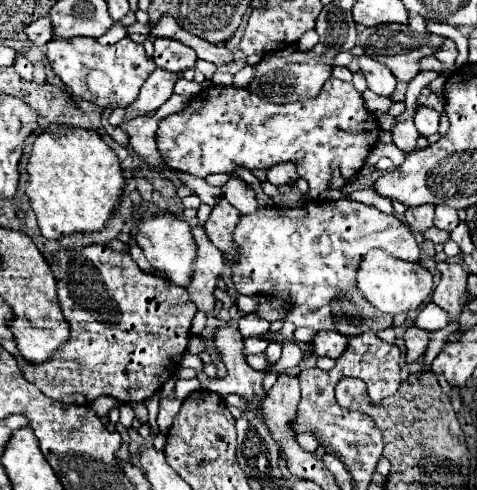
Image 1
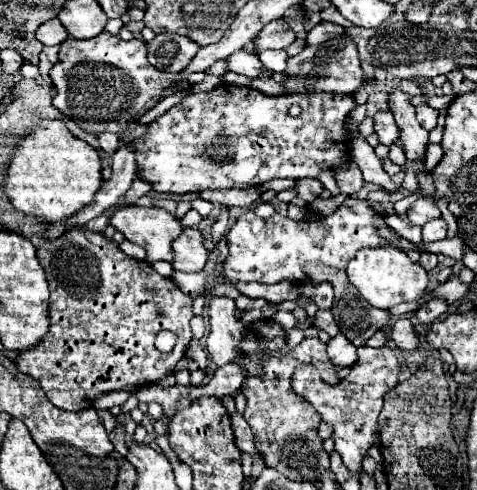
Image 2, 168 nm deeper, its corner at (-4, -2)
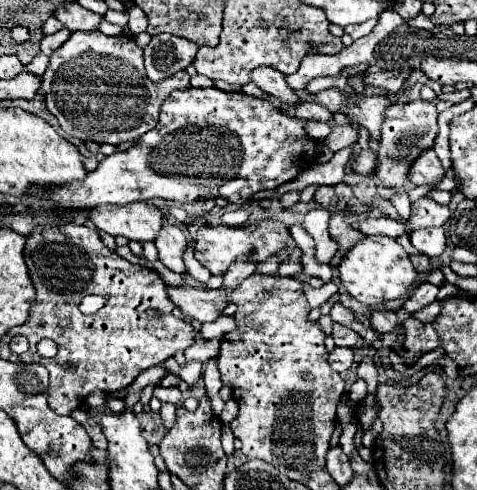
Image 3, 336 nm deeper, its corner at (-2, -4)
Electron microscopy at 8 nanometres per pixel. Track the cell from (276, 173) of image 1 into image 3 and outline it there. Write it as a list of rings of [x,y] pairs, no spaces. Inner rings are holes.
[[[323,184],[323,186],[317,186],[313,200],[319,202],[319,204],[323,204],[323,206],[331,206],[331,204],[335,204],[335,202],[337,202],[337,196],[335,196],[333,186],[325,186],[325,184]]]

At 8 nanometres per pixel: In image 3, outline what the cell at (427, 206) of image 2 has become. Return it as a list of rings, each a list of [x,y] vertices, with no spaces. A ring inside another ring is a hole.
[[[419,198],[411,204],[411,216],[407,220],[411,230],[429,228],[429,226],[443,226],[449,220],[451,212],[449,206],[441,206],[431,198]]]

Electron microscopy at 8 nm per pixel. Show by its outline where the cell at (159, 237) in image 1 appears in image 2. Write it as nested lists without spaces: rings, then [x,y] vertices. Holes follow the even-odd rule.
[[[129,204],[117,208],[109,224],[119,230],[129,242],[143,246],[151,264],[157,260],[171,262],[171,242],[175,236],[179,236],[181,222],[165,208]]]

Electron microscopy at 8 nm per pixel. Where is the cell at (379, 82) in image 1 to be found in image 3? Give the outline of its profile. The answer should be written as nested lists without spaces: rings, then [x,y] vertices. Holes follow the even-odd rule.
[[[427,148],[425,152],[421,152],[421,156],[417,156],[417,160],[409,166],[409,180],[415,186],[421,184],[437,184],[443,178],[443,168],[439,158],[435,156],[433,148]]]

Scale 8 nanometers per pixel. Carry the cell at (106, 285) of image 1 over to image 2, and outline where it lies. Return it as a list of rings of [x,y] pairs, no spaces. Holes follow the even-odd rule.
[[[71,228],[71,230],[67,230],[63,236],[59,236],[57,240],[45,240],[45,238],[41,238],[41,240],[37,242],[37,258],[39,258],[43,270],[45,270],[47,284],[49,284],[49,290],[51,290],[49,306],[47,306],[51,326],[49,326],[49,332],[41,338],[41,342],[35,346],[35,350],[31,348],[31,350],[19,352],[19,354],[15,356],[15,364],[17,364],[17,368],[19,368],[21,372],[31,374],[35,380],[39,380],[39,384],[43,386],[47,398],[49,398],[57,408],[67,410],[67,412],[77,412],[77,410],[83,410],[83,408],[91,406],[93,400],[95,400],[99,394],[113,392],[113,390],[133,390],[133,392],[135,392],[137,388],[149,386],[149,384],[153,384],[155,380],[171,374],[173,368],[175,368],[175,364],[185,356],[185,348],[187,348],[187,344],[191,342],[191,336],[193,336],[193,334],[191,334],[191,328],[189,328],[189,320],[193,318],[193,312],[191,312],[191,302],[193,302],[193,300],[191,300],[191,296],[179,292],[179,288],[175,286],[175,282],[173,282],[171,278],[159,276],[149,262],[145,262],[145,260],[141,262],[141,260],[129,258],[127,254],[123,254],[123,252],[115,246],[115,242],[113,242],[109,236],[99,234],[99,232],[93,232],[93,230],[89,230],[89,228],[79,228],[79,230]],[[161,330],[177,332],[177,344],[175,344],[173,352],[169,352],[169,354],[163,354],[163,352],[159,352],[159,350],[155,348],[155,336],[157,336]]]

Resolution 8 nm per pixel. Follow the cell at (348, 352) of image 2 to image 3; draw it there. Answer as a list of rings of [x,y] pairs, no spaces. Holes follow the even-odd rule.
[[[335,346],[329,352],[329,364],[335,372],[343,374],[345,370],[349,370],[353,366],[353,348],[345,348],[345,346]]]

